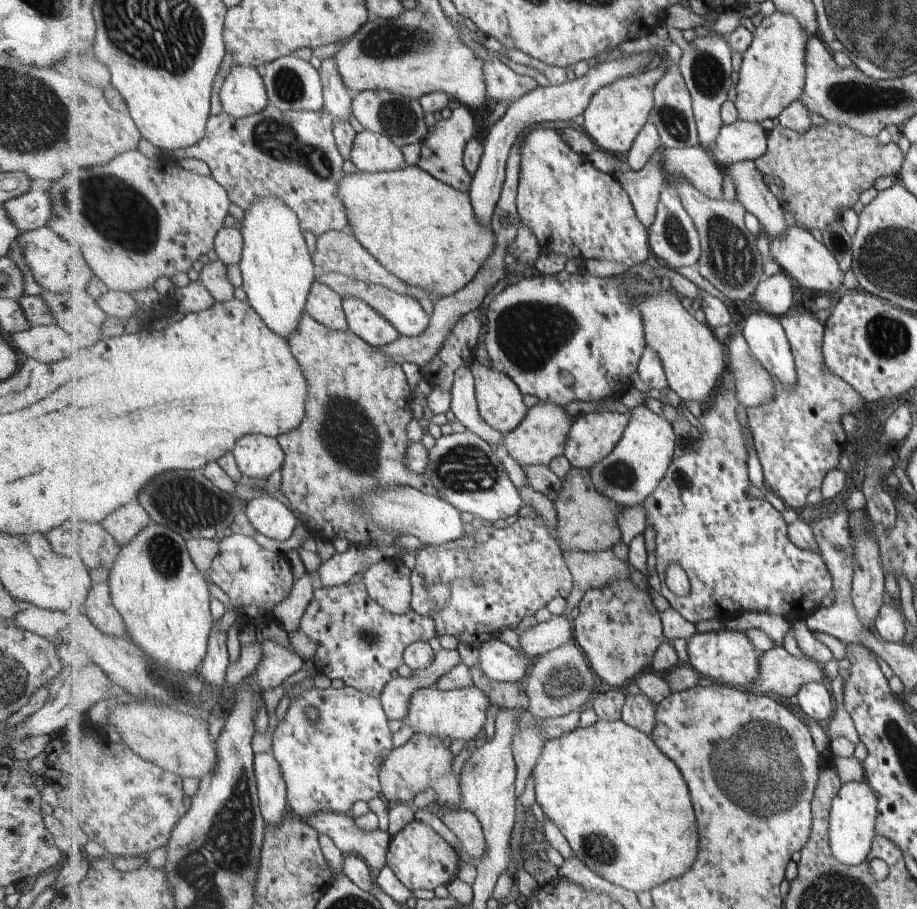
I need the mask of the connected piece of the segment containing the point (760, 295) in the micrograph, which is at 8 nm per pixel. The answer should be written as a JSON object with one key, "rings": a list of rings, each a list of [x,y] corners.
{"rings":[[[783,271],[767,277],[756,289],[753,299],[759,304],[760,311],[769,312],[780,318],[793,306],[796,283]]]}

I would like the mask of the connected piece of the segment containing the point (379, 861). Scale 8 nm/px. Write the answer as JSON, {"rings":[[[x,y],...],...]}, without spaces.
{"rings":[[[317,812],[311,818],[307,818],[305,822],[315,829],[319,835],[329,836],[344,855],[357,854],[357,856],[361,856],[372,870],[381,871],[387,865],[387,852],[392,838],[388,831],[383,831],[378,827],[375,830],[365,832],[357,827],[355,816],[352,813]]]}

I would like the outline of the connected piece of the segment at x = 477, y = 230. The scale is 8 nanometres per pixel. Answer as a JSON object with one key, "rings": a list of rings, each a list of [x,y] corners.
{"rings":[[[407,164],[403,169],[383,173],[357,171],[345,174],[337,186],[337,194],[345,204],[349,233],[391,274],[434,299],[453,296],[465,289],[497,250],[496,231],[492,224],[485,226],[480,222],[467,190],[445,184],[418,165]]]}

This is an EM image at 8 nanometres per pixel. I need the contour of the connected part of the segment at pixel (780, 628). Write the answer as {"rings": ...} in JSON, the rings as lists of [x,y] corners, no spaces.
{"rings":[[[747,612],[741,617],[727,620],[726,629],[747,632],[751,628],[767,635],[774,647],[785,645],[785,636],[792,630],[792,624],[785,616],[768,614],[767,612]]]}

